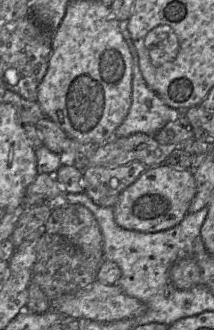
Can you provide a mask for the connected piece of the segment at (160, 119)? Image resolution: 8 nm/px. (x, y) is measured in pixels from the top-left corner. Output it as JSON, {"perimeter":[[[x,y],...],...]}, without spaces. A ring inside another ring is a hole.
{"perimeter":[[[139,56],[132,58],[132,102],[126,118],[115,132],[115,137],[127,137],[135,133],[155,136],[168,122],[185,115],[186,110],[170,107],[151,90],[141,73]]]}

